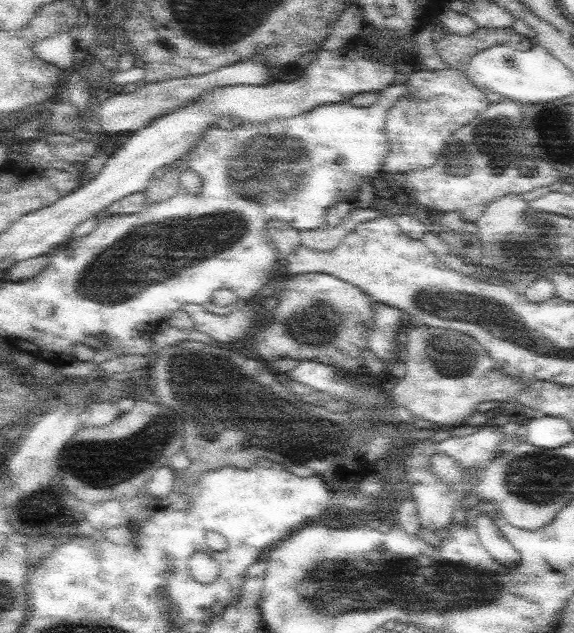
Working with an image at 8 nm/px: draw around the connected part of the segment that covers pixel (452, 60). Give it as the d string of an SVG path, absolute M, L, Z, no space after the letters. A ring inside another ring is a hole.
M478 28L472 34L460 36L460 34L446 34L436 42L436 54L448 68L458 68L466 72L468 62L472 56L498 46L498 44L510 44L510 48L518 52L530 50L534 40L516 34L512 28Z

